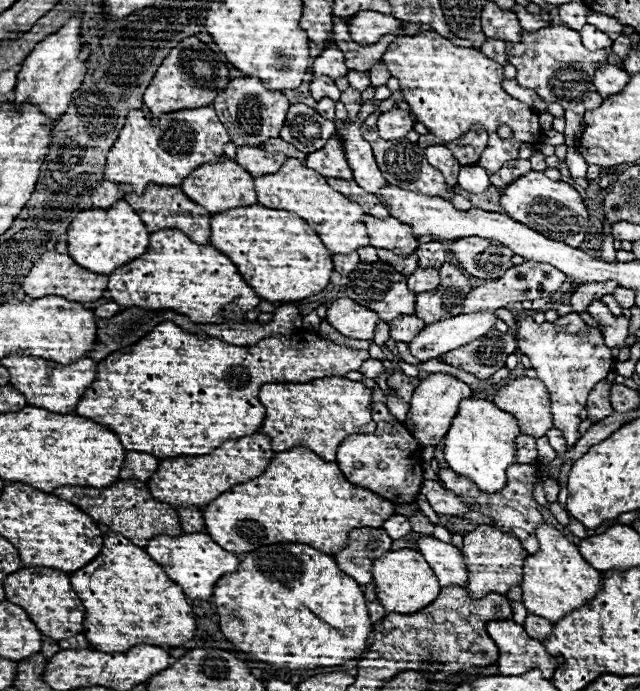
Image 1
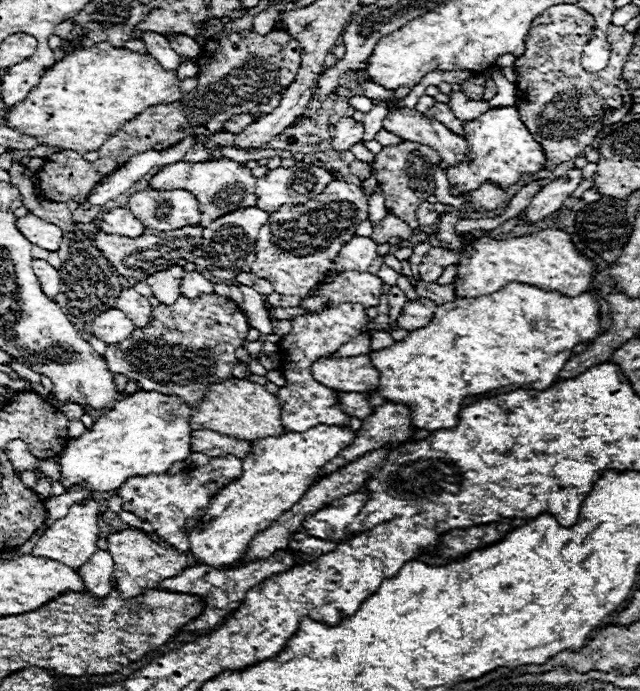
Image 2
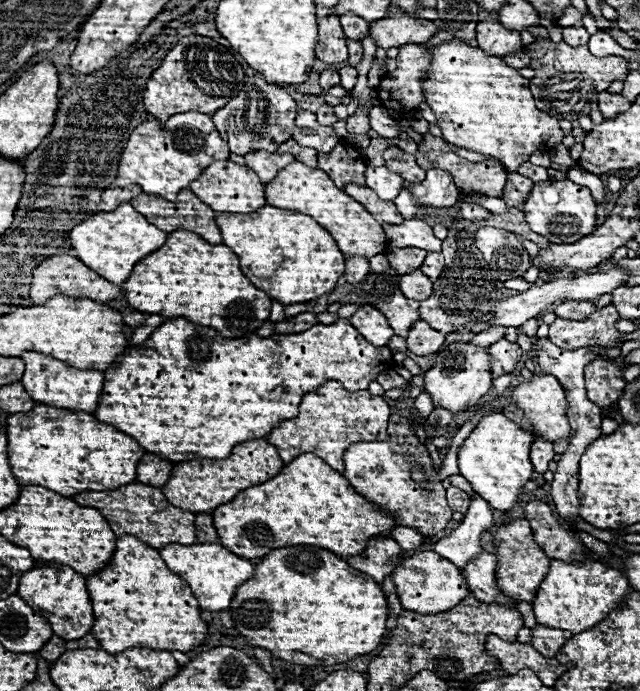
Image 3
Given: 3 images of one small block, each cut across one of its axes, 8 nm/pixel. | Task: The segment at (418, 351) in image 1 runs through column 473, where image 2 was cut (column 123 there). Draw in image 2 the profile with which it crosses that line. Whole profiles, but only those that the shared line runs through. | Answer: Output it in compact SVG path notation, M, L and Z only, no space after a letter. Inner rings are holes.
M116 308L106 310L106 312L102 312L100 316L96 316L90 326L92 326L90 332L92 332L98 340L102 340L104 344L122 342L122 338L128 338L128 336L134 332L132 320L130 320L124 312L116 310Z

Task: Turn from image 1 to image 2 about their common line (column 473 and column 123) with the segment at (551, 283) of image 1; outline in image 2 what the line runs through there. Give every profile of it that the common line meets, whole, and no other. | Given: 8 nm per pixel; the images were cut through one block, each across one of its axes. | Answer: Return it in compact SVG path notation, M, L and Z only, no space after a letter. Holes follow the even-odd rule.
M124 288L122 294L118 296L116 306L118 306L118 310L122 310L134 322L136 328L150 324L152 306L150 306L148 298L138 294L134 288Z

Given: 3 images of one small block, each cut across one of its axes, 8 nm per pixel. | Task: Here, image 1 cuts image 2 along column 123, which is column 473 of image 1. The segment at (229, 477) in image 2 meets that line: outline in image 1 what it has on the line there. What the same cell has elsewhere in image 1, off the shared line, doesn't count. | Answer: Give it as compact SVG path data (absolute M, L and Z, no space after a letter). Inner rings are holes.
M512 464L508 468L508 486L504 486L504 490L500 490L496 494L484 494L484 492L476 490L476 486L472 486L472 482L468 478L460 478L450 468L440 468L438 470L438 478L444 482L446 490L452 490L462 500L470 502L474 510L480 510L482 514L492 516L494 526L504 530L504 532L514 534L516 538L520 538L520 542L522 542L522 546L524 546L524 550L528 554L538 552L538 540L536 540L534 532L536 532L536 526L540 526L544 522L544 518L542 518L542 514L538 510L538 504L536 504L536 500L532 496L534 480L536 480L534 474L536 474L534 466L516 466L516 464Z

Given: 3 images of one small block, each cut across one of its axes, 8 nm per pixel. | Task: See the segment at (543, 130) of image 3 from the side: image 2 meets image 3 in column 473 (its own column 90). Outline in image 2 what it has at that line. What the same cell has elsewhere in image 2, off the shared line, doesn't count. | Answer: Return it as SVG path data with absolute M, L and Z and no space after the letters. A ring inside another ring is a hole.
M100 42L70 52L46 70L40 84L24 102L12 106L4 122L24 134L40 136L42 144L84 154L98 150L122 124L136 118L144 108L178 102L180 98L178 70L164 70L152 54Z

